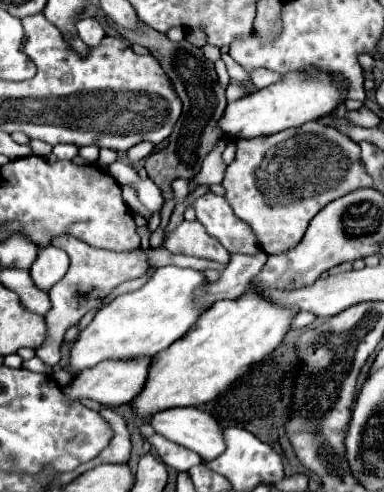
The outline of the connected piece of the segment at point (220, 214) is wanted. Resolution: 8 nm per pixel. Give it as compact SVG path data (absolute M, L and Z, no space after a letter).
M205 193L193 203L193 207L197 213L197 221L201 221L207 233L213 235L229 253L253 255L259 251L253 231L233 213L223 197Z

